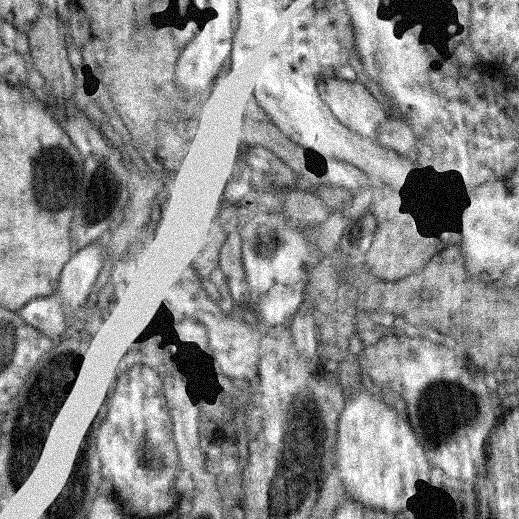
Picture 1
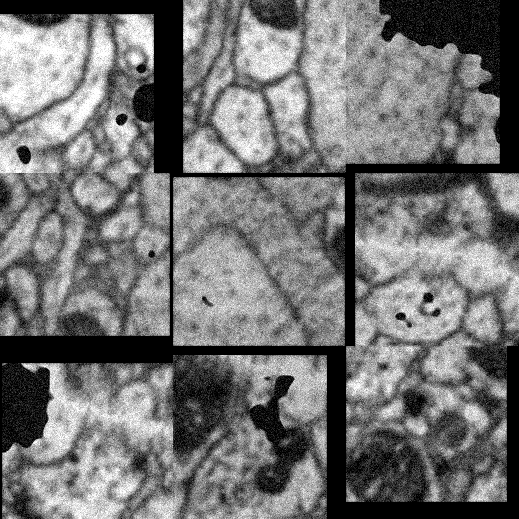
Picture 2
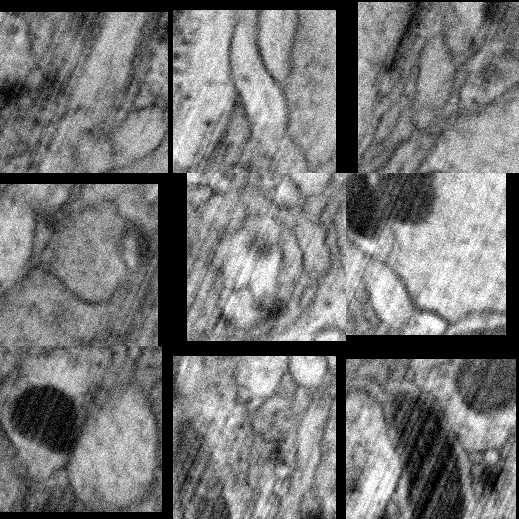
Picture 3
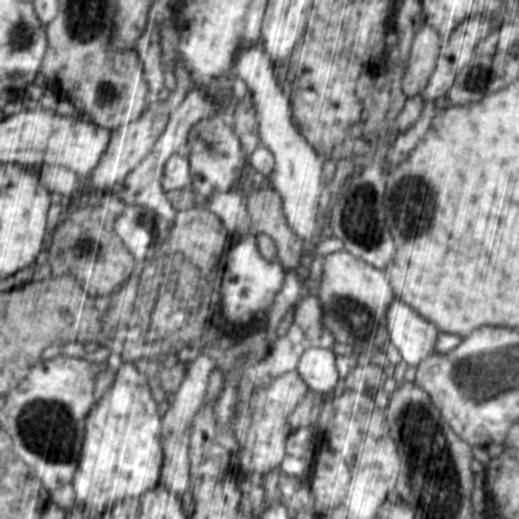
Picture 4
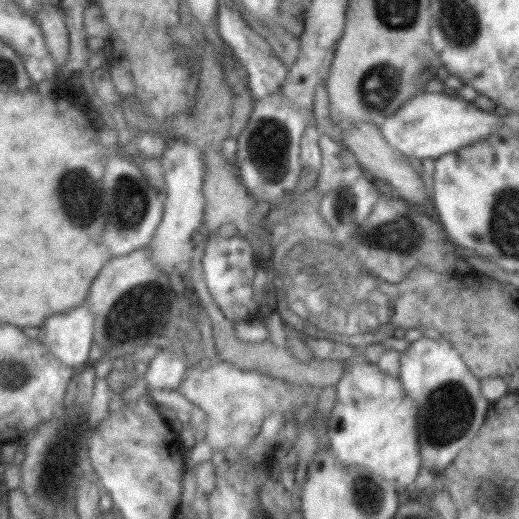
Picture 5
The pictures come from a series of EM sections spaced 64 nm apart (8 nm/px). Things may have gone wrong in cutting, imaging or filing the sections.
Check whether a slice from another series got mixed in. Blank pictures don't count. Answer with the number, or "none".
2

